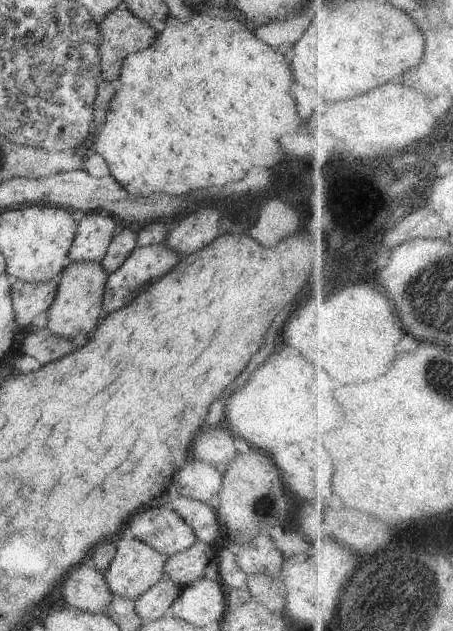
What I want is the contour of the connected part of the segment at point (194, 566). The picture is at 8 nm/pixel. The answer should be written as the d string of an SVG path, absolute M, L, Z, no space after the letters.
M197 541L191 548L167 558L164 573L176 587L193 585L203 577L206 566L215 558L214 546Z

